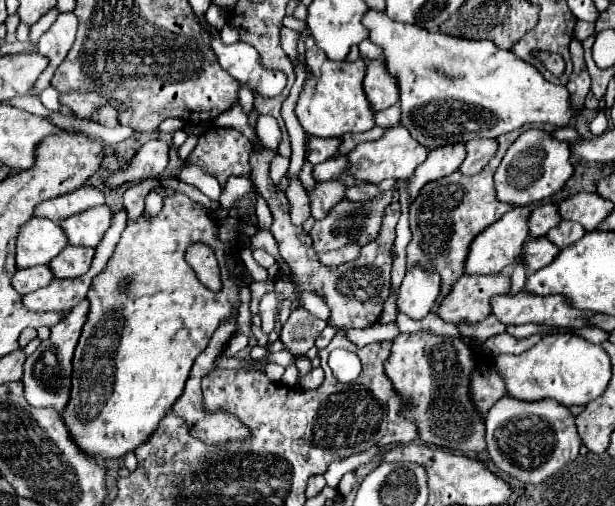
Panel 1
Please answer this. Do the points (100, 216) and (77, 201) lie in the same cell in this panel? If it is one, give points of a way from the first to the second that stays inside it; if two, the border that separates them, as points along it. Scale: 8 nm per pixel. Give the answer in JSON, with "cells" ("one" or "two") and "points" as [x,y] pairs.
{"cells":"two","points":[[58,223],[62,220],[65,220],[66,218],[69,218],[70,216],[78,215],[80,214],[80,212],[85,212],[90,208],[105,205]]}

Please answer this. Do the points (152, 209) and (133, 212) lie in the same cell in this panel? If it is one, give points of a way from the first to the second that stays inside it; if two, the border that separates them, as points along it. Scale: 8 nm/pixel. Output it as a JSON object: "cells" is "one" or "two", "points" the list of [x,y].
{"cells":"two","points":[[144,213],[146,196],[152,190],[160,190]]}

